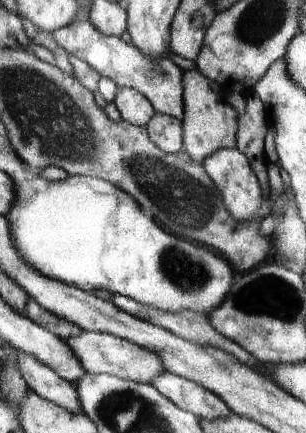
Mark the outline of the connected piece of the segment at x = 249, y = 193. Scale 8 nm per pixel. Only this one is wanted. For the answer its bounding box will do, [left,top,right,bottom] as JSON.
[203,148,264,221]

